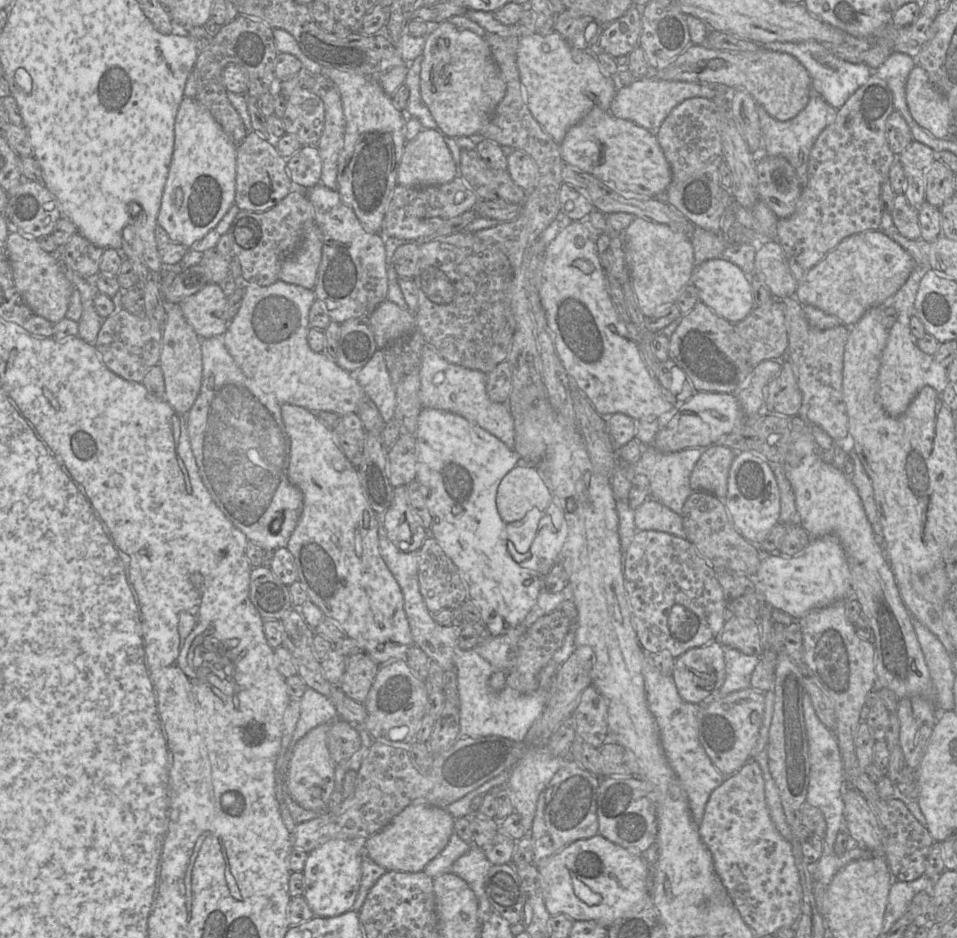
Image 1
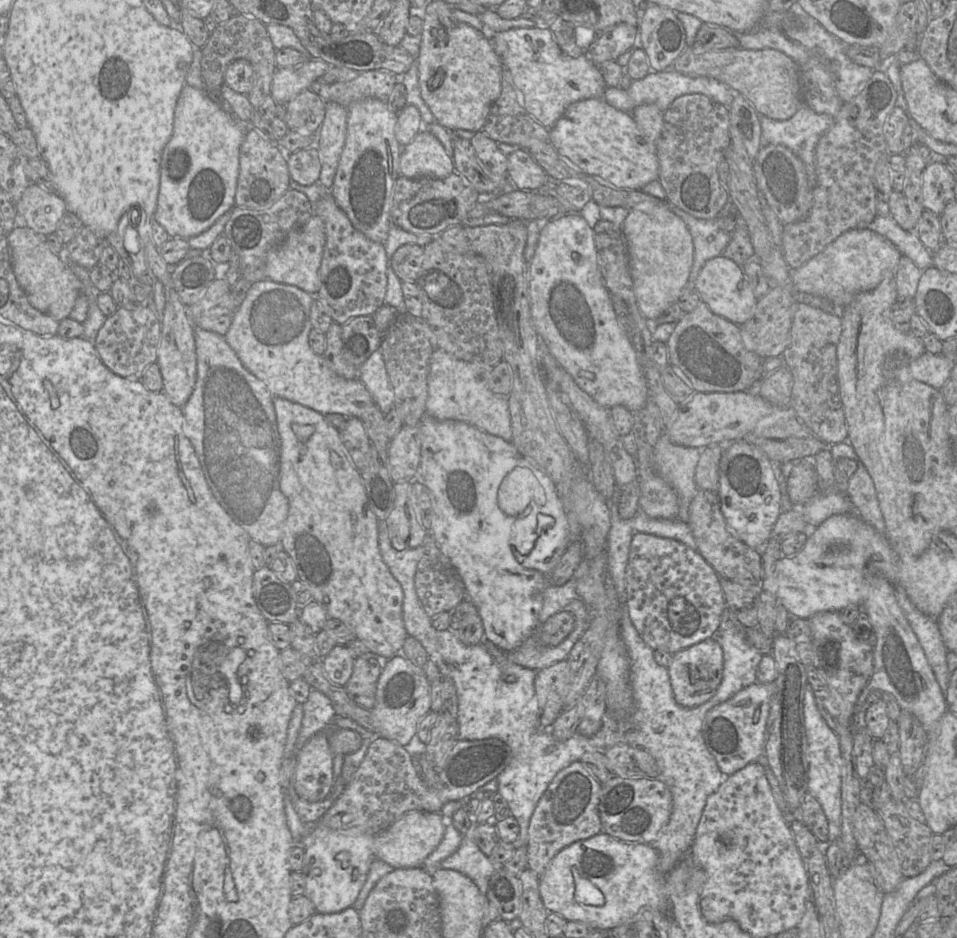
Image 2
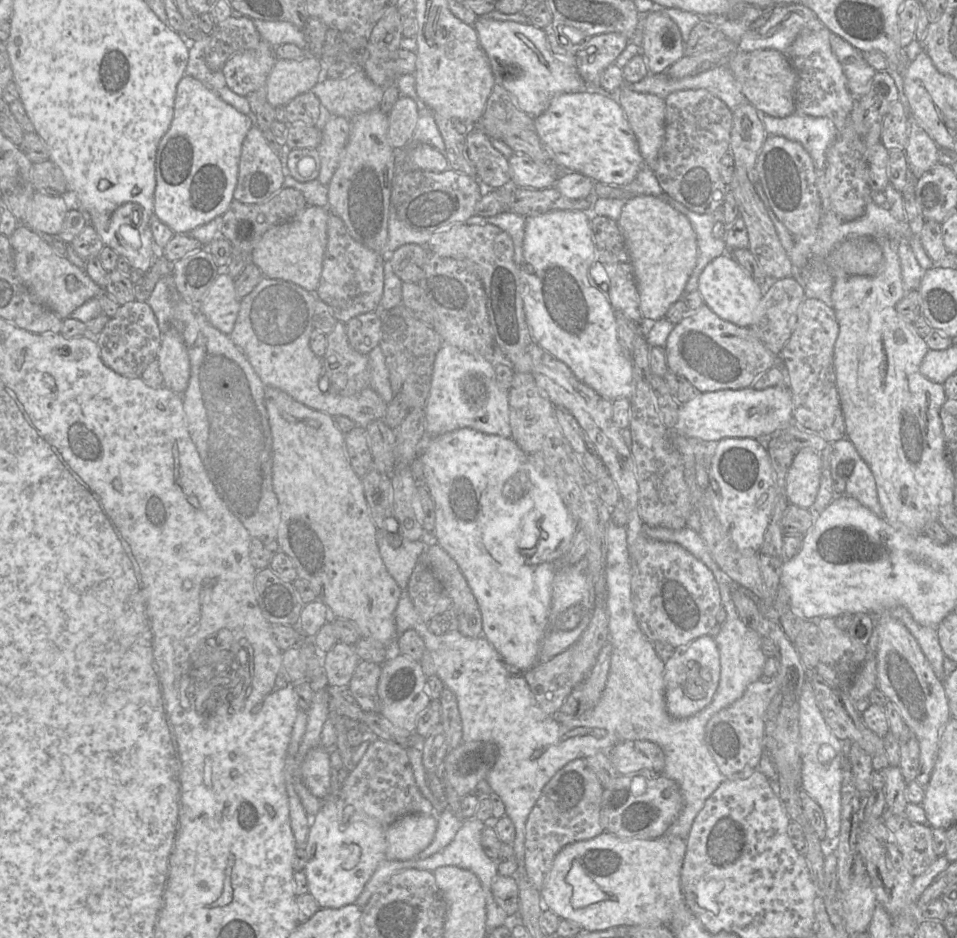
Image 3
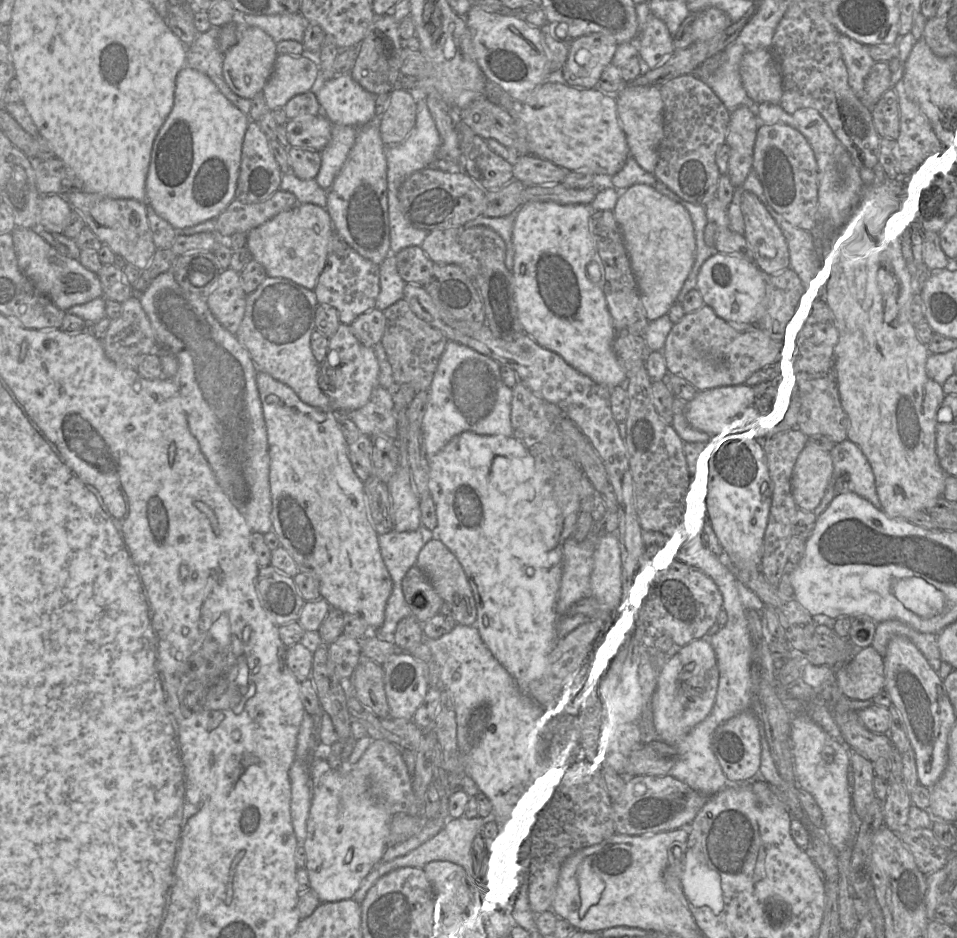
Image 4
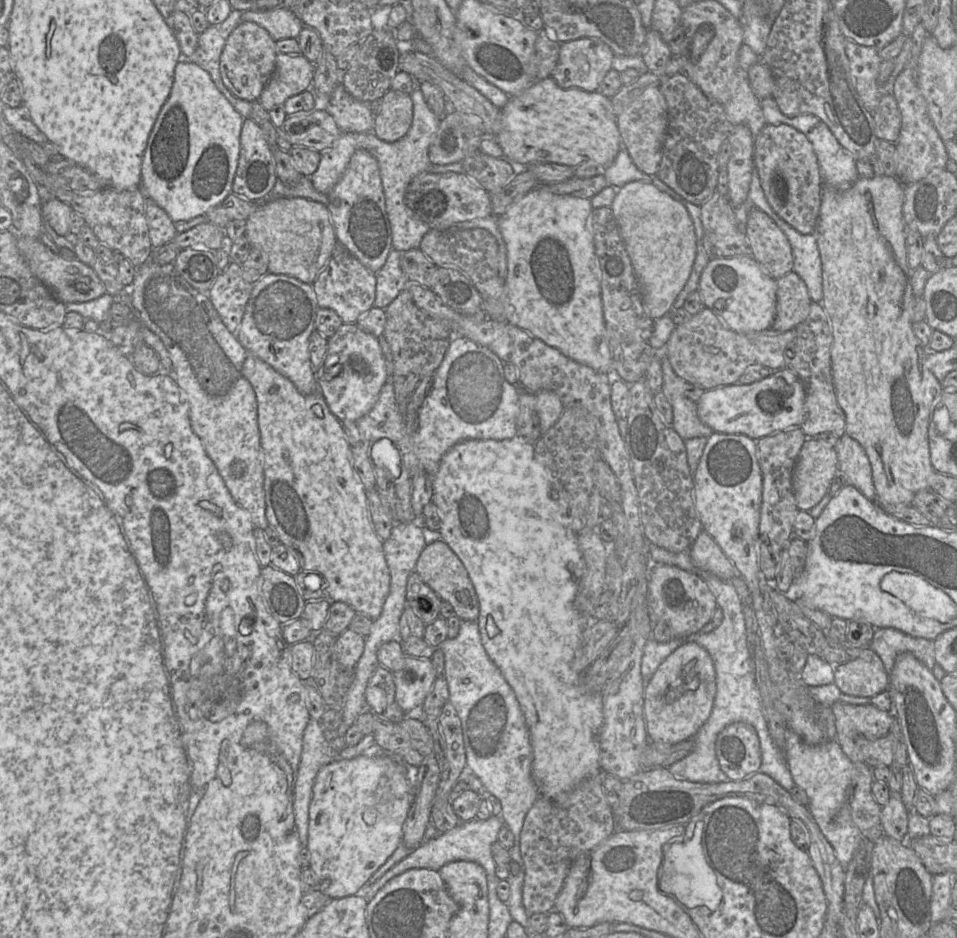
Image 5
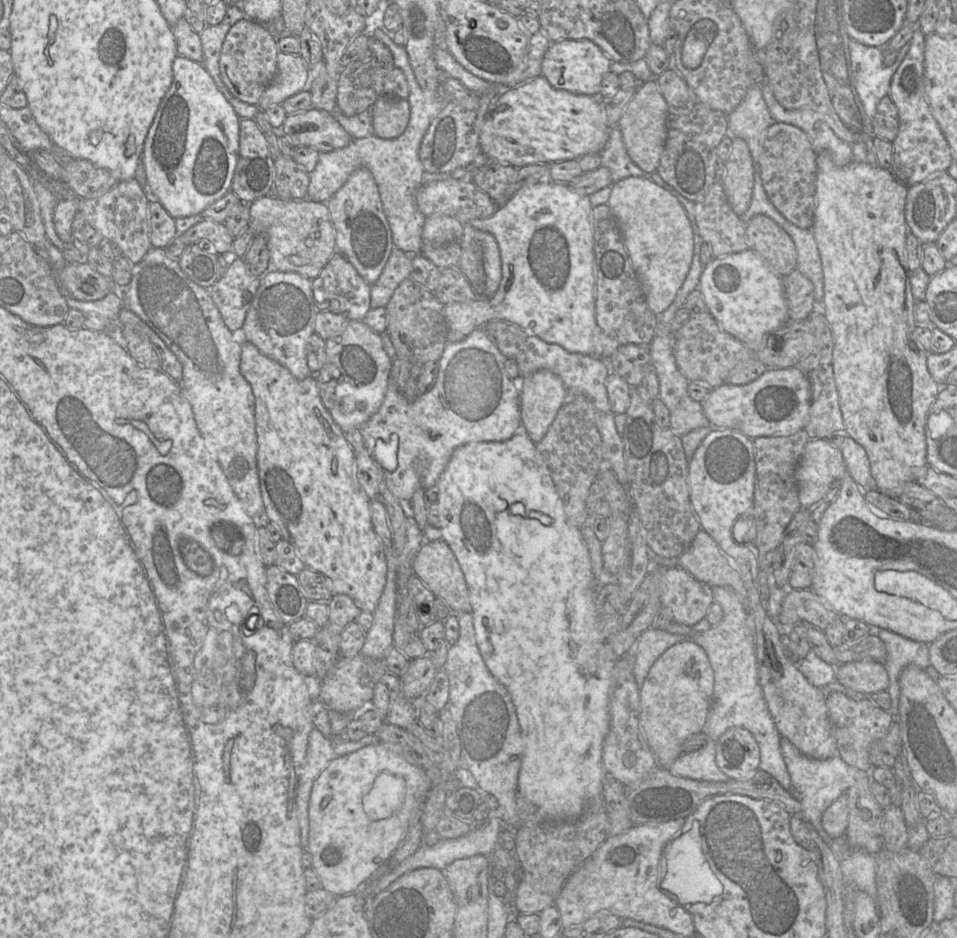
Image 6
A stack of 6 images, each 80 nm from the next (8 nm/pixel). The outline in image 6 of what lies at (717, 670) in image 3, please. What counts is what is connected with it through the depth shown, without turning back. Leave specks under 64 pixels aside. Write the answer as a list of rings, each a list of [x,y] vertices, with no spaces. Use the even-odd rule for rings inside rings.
[[[691,639],[667,649],[652,665],[640,689],[640,727],[658,766],[669,766],[683,753],[684,742],[702,732],[708,716],[714,689],[714,672],[705,650]]]

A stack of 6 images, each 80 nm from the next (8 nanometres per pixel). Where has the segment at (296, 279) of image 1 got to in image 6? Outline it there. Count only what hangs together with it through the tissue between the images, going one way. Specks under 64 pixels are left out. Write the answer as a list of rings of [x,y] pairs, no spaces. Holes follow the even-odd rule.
[[[273,194],[258,198],[249,204],[250,218],[248,227],[255,235],[263,234],[267,238],[269,250],[269,269],[281,272],[296,272],[310,280],[316,278],[332,255],[337,251],[335,229],[326,203],[301,200],[282,200]]]

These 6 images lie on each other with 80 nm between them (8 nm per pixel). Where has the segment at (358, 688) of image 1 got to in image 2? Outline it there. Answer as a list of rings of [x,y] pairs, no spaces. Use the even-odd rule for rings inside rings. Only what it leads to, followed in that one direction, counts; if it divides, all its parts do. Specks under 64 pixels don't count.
[[[374,653],[357,656],[353,672],[345,685],[351,699],[358,705],[371,710],[376,702],[377,682],[384,661]]]

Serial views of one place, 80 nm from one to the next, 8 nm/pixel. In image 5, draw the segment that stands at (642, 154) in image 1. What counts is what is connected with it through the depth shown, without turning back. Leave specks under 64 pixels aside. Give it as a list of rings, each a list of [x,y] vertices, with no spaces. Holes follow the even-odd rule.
[[[552,77],[534,83],[516,96],[510,96],[502,108],[503,128],[493,139],[501,147],[504,157],[515,168],[516,173],[532,163],[556,163],[576,168],[586,161],[594,161],[606,168],[616,158],[621,147],[621,136],[617,127],[617,116],[610,98],[599,91],[587,92],[580,88],[561,88]]]

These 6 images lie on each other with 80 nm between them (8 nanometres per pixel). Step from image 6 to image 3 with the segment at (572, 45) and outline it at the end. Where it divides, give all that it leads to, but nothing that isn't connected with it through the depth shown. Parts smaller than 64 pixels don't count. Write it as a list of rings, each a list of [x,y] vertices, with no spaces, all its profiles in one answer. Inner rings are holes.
[[[603,33],[588,38],[576,53],[576,68],[588,87],[600,87],[600,76],[626,48],[629,38],[618,33]]]

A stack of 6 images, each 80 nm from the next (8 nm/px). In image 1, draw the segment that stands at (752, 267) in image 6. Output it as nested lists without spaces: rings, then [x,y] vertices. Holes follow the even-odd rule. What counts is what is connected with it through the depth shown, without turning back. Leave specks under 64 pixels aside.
[[[722,258],[707,260],[695,268],[691,283],[696,287],[701,302],[733,324],[742,321],[754,308],[750,277],[737,265]]]

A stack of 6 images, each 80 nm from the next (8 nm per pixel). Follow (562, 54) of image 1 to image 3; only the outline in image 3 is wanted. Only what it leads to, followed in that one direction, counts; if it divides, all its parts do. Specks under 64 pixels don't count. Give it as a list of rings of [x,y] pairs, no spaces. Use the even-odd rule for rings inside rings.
[[[478,17],[473,26],[490,62],[495,83],[502,85],[510,93],[512,102],[532,118],[546,111],[556,95],[586,91],[586,83],[576,68],[576,57],[554,57],[543,29],[485,17]]]

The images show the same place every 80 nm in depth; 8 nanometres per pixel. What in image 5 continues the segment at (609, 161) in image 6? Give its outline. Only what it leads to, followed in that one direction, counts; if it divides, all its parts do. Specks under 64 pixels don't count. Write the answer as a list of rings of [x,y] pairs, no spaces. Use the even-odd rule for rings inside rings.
[[[622,143],[614,161],[604,169],[604,176],[608,184],[614,188],[620,188],[633,181],[652,183],[652,177],[636,167]]]

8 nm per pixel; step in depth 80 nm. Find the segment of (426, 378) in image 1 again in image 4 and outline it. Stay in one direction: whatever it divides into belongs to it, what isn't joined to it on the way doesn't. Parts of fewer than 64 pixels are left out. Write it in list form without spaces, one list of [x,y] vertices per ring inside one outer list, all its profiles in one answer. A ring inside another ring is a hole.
[[[447,342],[427,391],[427,405],[421,426],[428,460],[464,431],[478,435],[513,435],[512,388],[504,384],[500,367],[494,359],[468,346]]]

